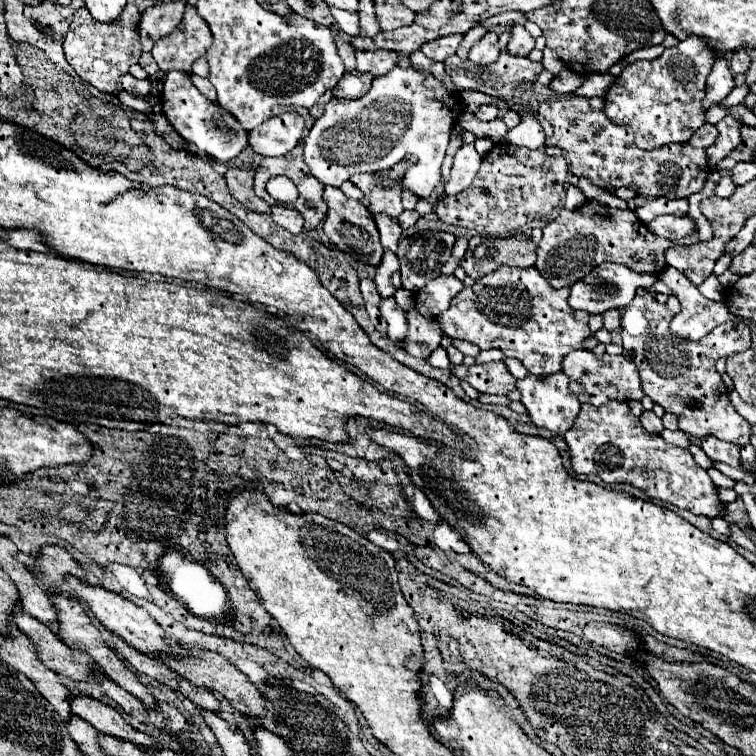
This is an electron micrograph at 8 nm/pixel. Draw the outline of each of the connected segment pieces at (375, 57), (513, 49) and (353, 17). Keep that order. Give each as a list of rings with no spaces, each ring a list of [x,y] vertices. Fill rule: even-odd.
[[[390,50],[376,52],[356,52],[356,70],[382,76],[394,66],[410,66],[408,54],[394,54]]]
[[[514,24],[512,30],[510,30],[508,52],[510,52],[512,56],[528,56],[532,48],[534,48],[534,38],[526,32],[524,26]]]
[[[330,7],[332,16],[334,16],[340,30],[346,32],[348,36],[358,36],[360,34],[360,24],[358,24],[358,14],[346,12],[346,10]]]

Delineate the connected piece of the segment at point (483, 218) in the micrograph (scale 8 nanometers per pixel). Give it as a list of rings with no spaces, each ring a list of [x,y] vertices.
[[[502,142],[502,144],[496,144],[482,158],[482,166],[480,166],[470,188],[456,194],[456,196],[448,196],[448,194],[440,196],[434,212],[446,224],[476,230],[484,236],[508,236],[508,234],[516,232],[518,228],[522,228],[524,224],[544,218],[546,214],[550,214],[560,204],[566,174],[568,174],[568,164],[566,164],[564,156],[548,156],[544,152],[544,148],[528,150],[528,148],[518,148],[518,146]]]

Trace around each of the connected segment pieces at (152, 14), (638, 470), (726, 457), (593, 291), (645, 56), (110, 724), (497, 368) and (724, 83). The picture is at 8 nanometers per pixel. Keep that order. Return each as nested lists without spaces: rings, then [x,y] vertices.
[[[166,2],[166,4],[154,4],[142,12],[142,20],[139,24],[142,56],[139,64],[148,74],[158,72],[158,64],[150,54],[152,46],[158,42],[158,38],[170,34],[182,22],[184,6],[186,2]]]
[[[608,402],[606,406],[592,406],[592,404],[582,404],[582,410],[574,422],[574,426],[564,434],[564,440],[570,448],[572,454],[572,468],[576,474],[598,474],[606,484],[614,482],[626,482],[632,484],[640,490],[644,490],[652,500],[668,502],[678,508],[684,508],[692,514],[700,514],[706,518],[718,518],[726,514],[726,506],[718,500],[718,488],[710,480],[708,472],[700,468],[692,454],[686,448],[672,446],[662,440],[660,434],[650,434],[648,430],[642,428],[640,418],[636,418],[626,402]]]
[[[706,436],[700,440],[700,448],[706,452],[706,456],[714,462],[726,462],[728,466],[740,466],[738,464],[738,446],[732,446],[728,442],[722,442],[714,436]]]
[[[604,262],[604,264],[596,266],[596,270],[592,270],[584,280],[576,282],[570,288],[570,300],[568,302],[570,302],[570,306],[574,310],[584,310],[588,314],[604,314],[606,310],[628,306],[632,302],[632,298],[634,298],[638,288],[652,288],[656,280],[658,280],[658,276],[636,274],[636,272],[628,270],[626,266]]]
[[[664,46],[640,48],[640,50],[634,50],[630,56],[626,56],[626,62],[632,64],[632,62],[636,62],[636,60],[656,60],[656,58],[660,58],[662,52],[664,52]]]
[[[72,696],[70,700],[72,700],[70,702],[72,714],[86,720],[88,724],[92,724],[98,732],[112,734],[112,736],[126,740],[126,742],[132,742],[140,748],[154,748],[156,746],[156,742],[148,734],[142,734],[142,732],[134,730],[130,724],[126,724],[116,708],[110,708],[94,698],[88,698],[88,696]]]
[[[502,362],[490,364],[472,364],[472,366],[454,366],[454,374],[460,380],[466,380],[482,394],[506,394],[516,390],[516,378],[508,374]]]
[[[718,56],[714,66],[712,66],[712,72],[708,74],[706,78],[706,84],[712,86],[708,88],[708,94],[706,94],[706,100],[710,104],[718,104],[726,98],[726,94],[734,88],[734,80],[732,80],[732,72],[728,68],[728,62],[724,56]]]

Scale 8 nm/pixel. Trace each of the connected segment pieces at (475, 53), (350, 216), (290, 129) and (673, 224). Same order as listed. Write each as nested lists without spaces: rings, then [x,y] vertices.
[[[486,32],[472,48],[470,48],[470,60],[480,66],[488,66],[498,60],[500,48],[498,48],[498,34],[496,32]]]
[[[326,186],[324,200],[328,204],[328,214],[326,214],[326,220],[324,220],[324,234],[328,236],[330,244],[334,244],[342,252],[352,254],[362,264],[378,266],[382,262],[384,250],[380,246],[380,238],[378,238],[378,230],[376,230],[372,214],[358,200],[348,198],[340,188]]]
[[[298,112],[272,116],[248,132],[248,146],[260,156],[284,156],[302,138],[304,120]]]
[[[686,214],[686,216],[658,216],[654,218],[648,228],[656,234],[656,236],[662,236],[662,238],[668,238],[670,242],[676,242],[676,240],[682,240],[694,232],[698,232],[698,226],[696,222]]]

